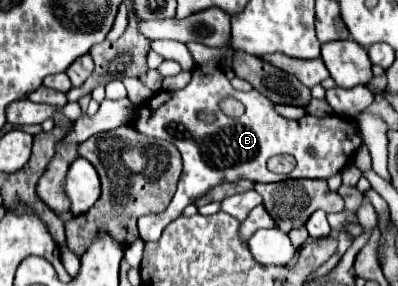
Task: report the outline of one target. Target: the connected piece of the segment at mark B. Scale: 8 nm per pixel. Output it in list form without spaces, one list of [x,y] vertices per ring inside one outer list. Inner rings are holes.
[[[210,60],[206,64],[198,64],[194,70],[192,70],[192,80],[178,92],[166,92],[166,90],[160,90],[158,94],[154,94],[154,98],[150,98],[136,114],[136,120],[134,120],[134,126],[136,130],[140,132],[156,132],[158,138],[164,138],[164,140],[170,140],[182,154],[182,162],[184,162],[184,170],[182,170],[182,176],[180,176],[180,182],[178,182],[178,190],[170,202],[170,206],[160,212],[160,214],[146,214],[142,216],[142,220],[138,220],[138,234],[144,242],[156,242],[162,234],[162,230],[172,222],[176,220],[182,210],[192,204],[196,198],[200,198],[202,194],[206,194],[212,186],[216,184],[222,184],[224,180],[226,182],[236,182],[236,180],[252,180],[252,182],[280,182],[284,179],[316,179],[316,180],[328,180],[332,178],[334,174],[342,172],[342,168],[350,162],[350,156],[364,144],[362,140],[362,134],[356,126],[356,122],[352,120],[346,120],[346,118],[338,118],[338,116],[326,116],[326,118],[316,118],[316,116],[302,116],[300,120],[286,120],[282,118],[280,114],[276,114],[274,110],[274,104],[262,96],[260,92],[256,90],[250,90],[250,92],[238,92],[232,88],[230,80],[224,76],[224,70],[218,66],[218,62]],[[224,98],[236,98],[244,104],[246,112],[234,120],[234,118],[228,118],[222,110],[220,110],[220,100]],[[198,110],[210,110],[210,112],[216,112],[216,122],[214,124],[206,124],[206,122],[200,122],[196,118],[196,112]],[[308,146],[314,146],[316,148],[316,154],[310,154],[308,152]],[[276,154],[292,154],[296,158],[296,168],[288,174],[288,176],[282,176],[282,174],[272,174],[268,168],[266,168],[266,160],[270,156],[276,156]]]

